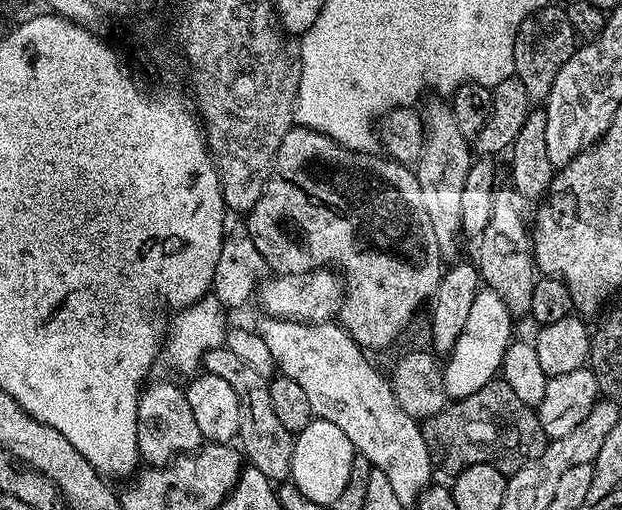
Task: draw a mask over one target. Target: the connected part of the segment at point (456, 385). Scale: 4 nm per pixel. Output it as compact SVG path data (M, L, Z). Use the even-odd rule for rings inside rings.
M489 288L479 289L476 300L472 300L468 321L464 323L464 332L460 332L460 340L456 340L454 350L444 362L442 383L447 399L457 400L472 396L472 392L484 388L484 384L499 377L502 361L512 341L510 321L512 315L502 297Z

